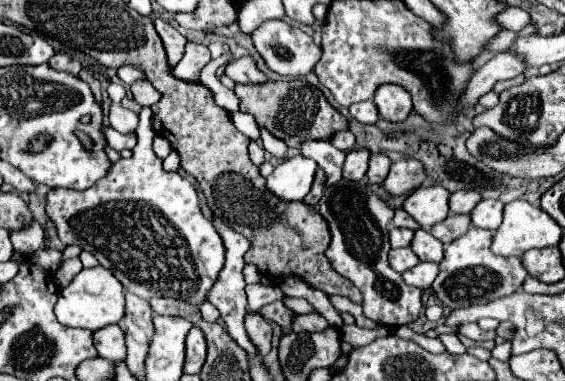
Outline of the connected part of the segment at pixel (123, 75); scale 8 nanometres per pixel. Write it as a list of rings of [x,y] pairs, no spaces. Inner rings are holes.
[[[131,65],[121,67],[121,69],[117,71],[117,75],[119,75],[119,79],[121,79],[123,83],[127,83],[127,85],[133,85],[135,81],[145,81],[145,79],[147,79],[145,73],[143,73],[139,67],[131,67]]]

